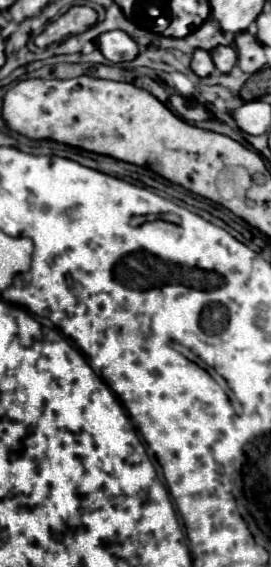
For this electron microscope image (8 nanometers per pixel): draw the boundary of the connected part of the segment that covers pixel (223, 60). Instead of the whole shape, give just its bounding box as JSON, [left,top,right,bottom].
[211,45,237,73]

